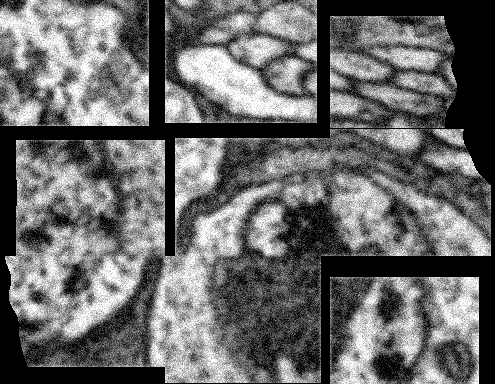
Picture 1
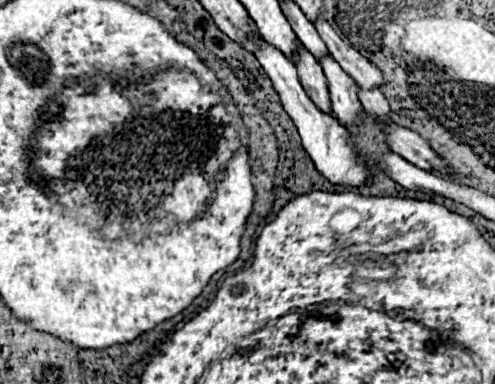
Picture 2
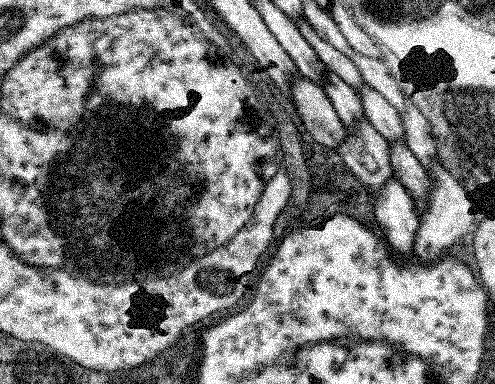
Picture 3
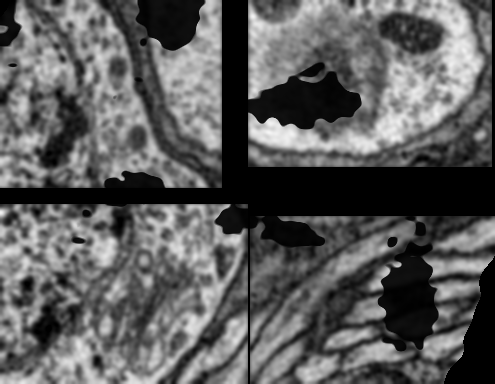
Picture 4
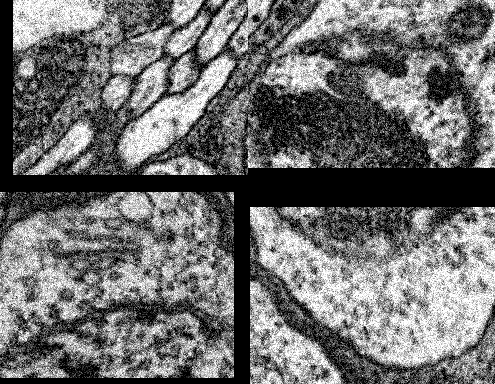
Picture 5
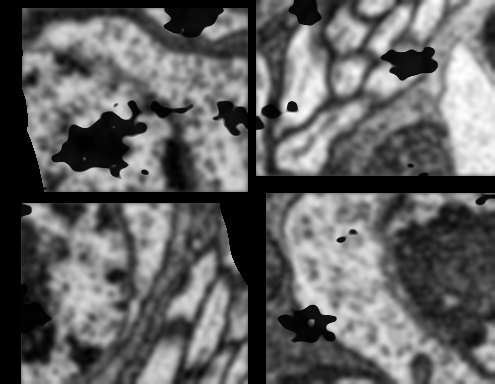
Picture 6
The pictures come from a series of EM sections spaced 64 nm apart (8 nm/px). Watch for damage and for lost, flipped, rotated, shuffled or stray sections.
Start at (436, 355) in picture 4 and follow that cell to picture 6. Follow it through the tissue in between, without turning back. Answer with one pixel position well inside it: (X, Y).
(431, 8)

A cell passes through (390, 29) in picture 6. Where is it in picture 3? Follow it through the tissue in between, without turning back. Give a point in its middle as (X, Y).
(383, 115)

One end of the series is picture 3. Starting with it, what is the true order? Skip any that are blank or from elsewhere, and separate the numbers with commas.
3, 6, 1, 5, 2, 4

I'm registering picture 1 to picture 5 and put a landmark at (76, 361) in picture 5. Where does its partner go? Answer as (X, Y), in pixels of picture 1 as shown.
(13, 114)

